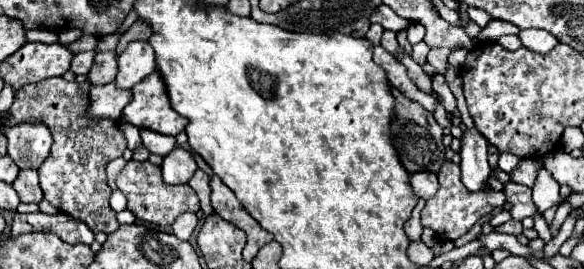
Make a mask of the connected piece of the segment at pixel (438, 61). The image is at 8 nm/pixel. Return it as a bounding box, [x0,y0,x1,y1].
[426,49,456,75]

